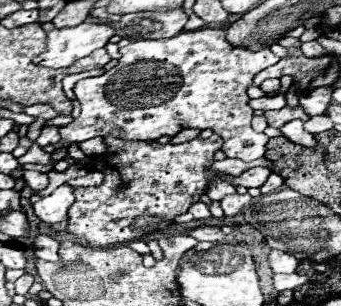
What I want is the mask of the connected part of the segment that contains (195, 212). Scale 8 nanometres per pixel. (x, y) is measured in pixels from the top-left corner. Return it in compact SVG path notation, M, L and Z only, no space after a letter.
M199 202L199 204L193 204L187 214L177 216L175 222L177 222L177 224L189 224L189 222L193 222L193 220L207 220L207 218L211 218L209 206L203 204L203 202Z

